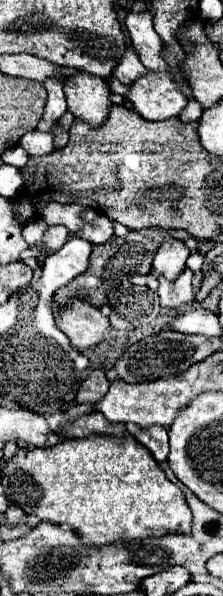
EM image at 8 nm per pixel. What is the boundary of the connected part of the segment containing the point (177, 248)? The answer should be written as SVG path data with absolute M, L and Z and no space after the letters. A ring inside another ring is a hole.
M175 238L165 240L153 258L151 276L155 278L163 276L167 280L175 280L185 270L185 260L189 254L191 252L183 240L175 240Z

